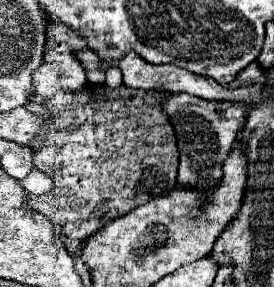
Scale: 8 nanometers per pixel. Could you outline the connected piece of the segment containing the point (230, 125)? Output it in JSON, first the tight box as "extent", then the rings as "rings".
{"extent":[161,95,247,189],"rings":[[[169,95],[167,101],[163,101],[161,109],[167,113],[175,135],[177,145],[181,153],[179,163],[179,185],[209,189],[215,185],[215,181],[221,179],[221,165],[227,157],[227,153],[233,147],[233,141],[237,139],[237,133],[243,129],[247,111],[243,105],[231,105],[231,103],[219,103],[219,101],[205,101],[193,95]]]}

